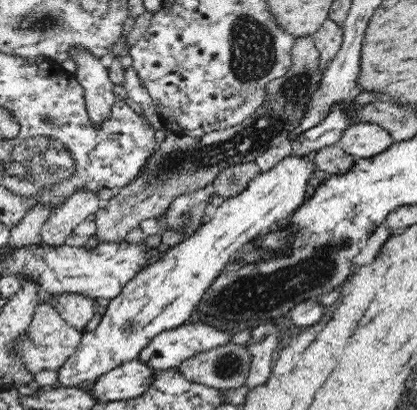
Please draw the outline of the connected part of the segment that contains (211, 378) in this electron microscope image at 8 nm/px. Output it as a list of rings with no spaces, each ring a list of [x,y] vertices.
[[[227,343],[195,354],[176,368],[187,380],[225,390],[245,385],[250,354],[246,345]]]

